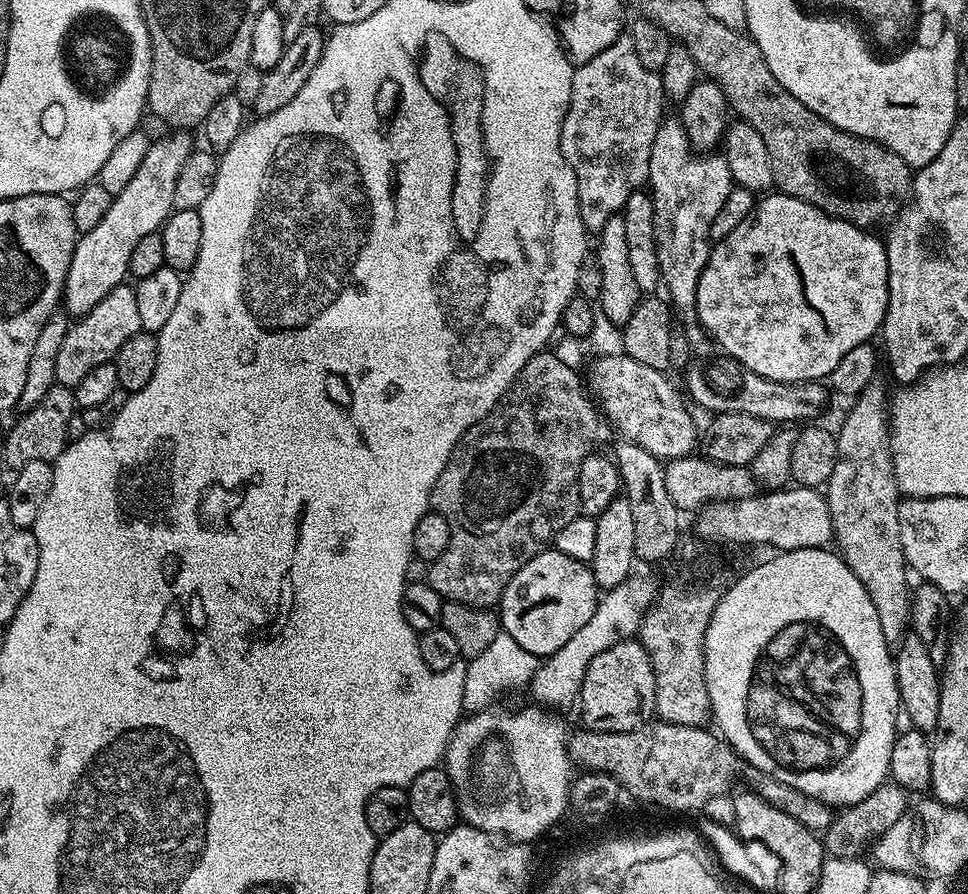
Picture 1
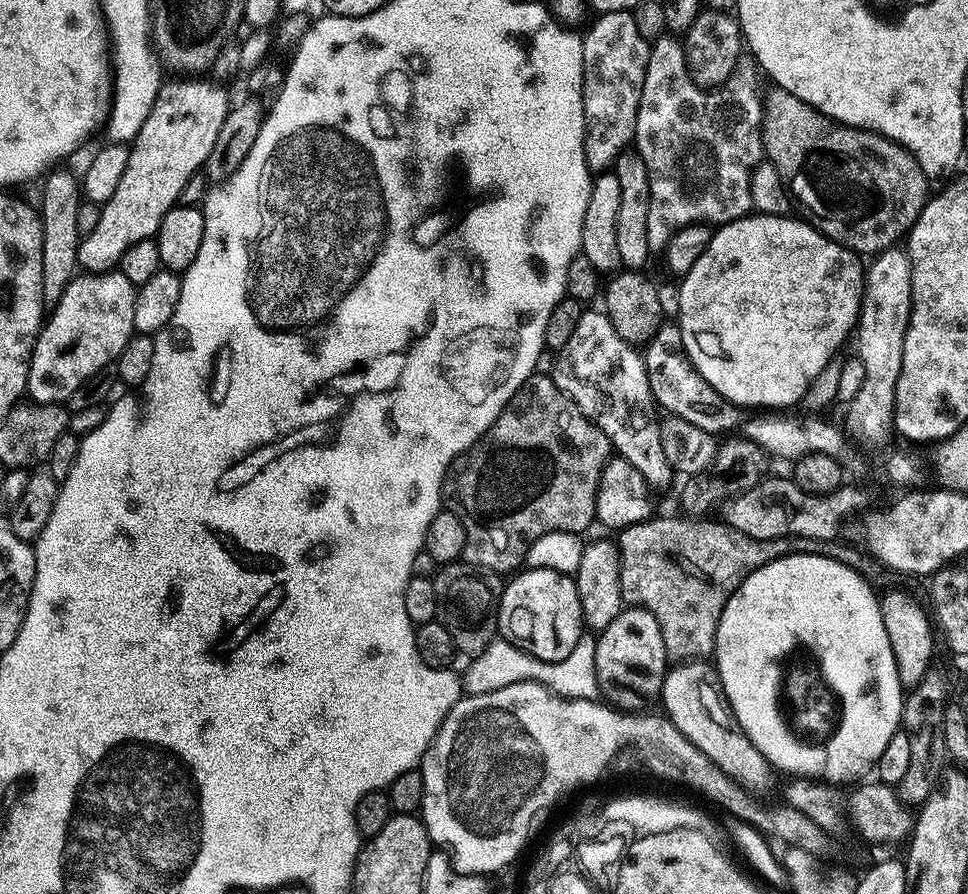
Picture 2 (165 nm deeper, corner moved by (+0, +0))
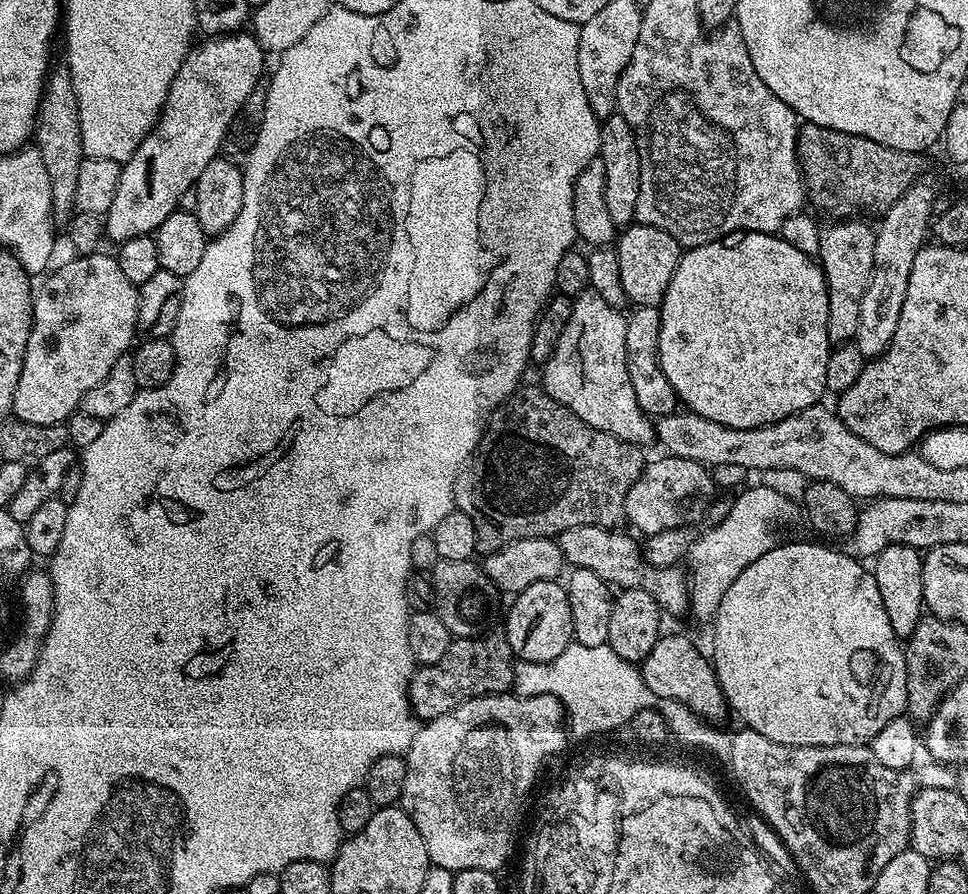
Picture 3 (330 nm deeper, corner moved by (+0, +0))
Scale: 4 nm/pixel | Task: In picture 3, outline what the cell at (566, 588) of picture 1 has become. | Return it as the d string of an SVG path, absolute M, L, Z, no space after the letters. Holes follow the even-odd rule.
M559 579L534 582L534 586L526 586L526 590L515 593L513 600L516 601L508 612L503 635L517 661L550 662L573 643L568 590Z

